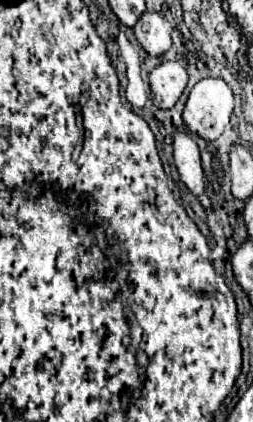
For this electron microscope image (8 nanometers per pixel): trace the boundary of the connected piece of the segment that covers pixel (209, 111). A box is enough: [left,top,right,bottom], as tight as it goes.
[184,78,234,140]

